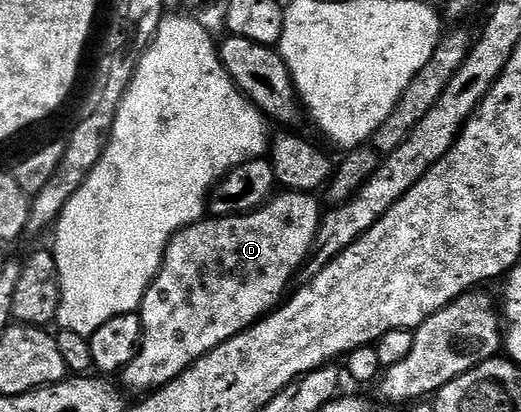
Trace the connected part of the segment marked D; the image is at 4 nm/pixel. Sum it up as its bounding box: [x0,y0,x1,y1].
[122,192,322,392]

